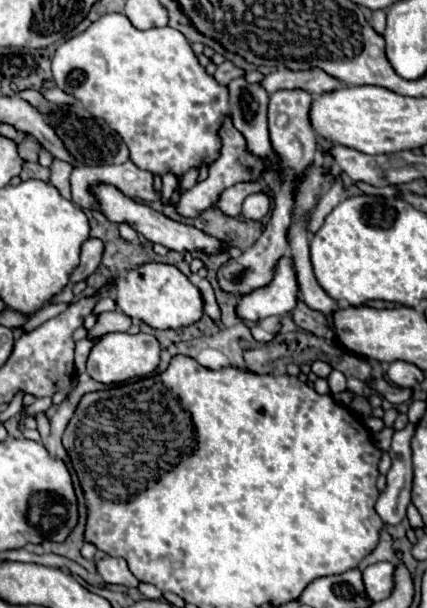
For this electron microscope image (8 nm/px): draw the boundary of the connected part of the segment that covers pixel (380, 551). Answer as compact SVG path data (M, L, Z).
M382 532L378 546L362 560L360 570L364 570L364 568L370 566L370 564L384 562L384 560L388 560L388 562L394 562L394 560L396 560L396 554L394 554L394 540L392 540L392 536L390 536L388 532Z

